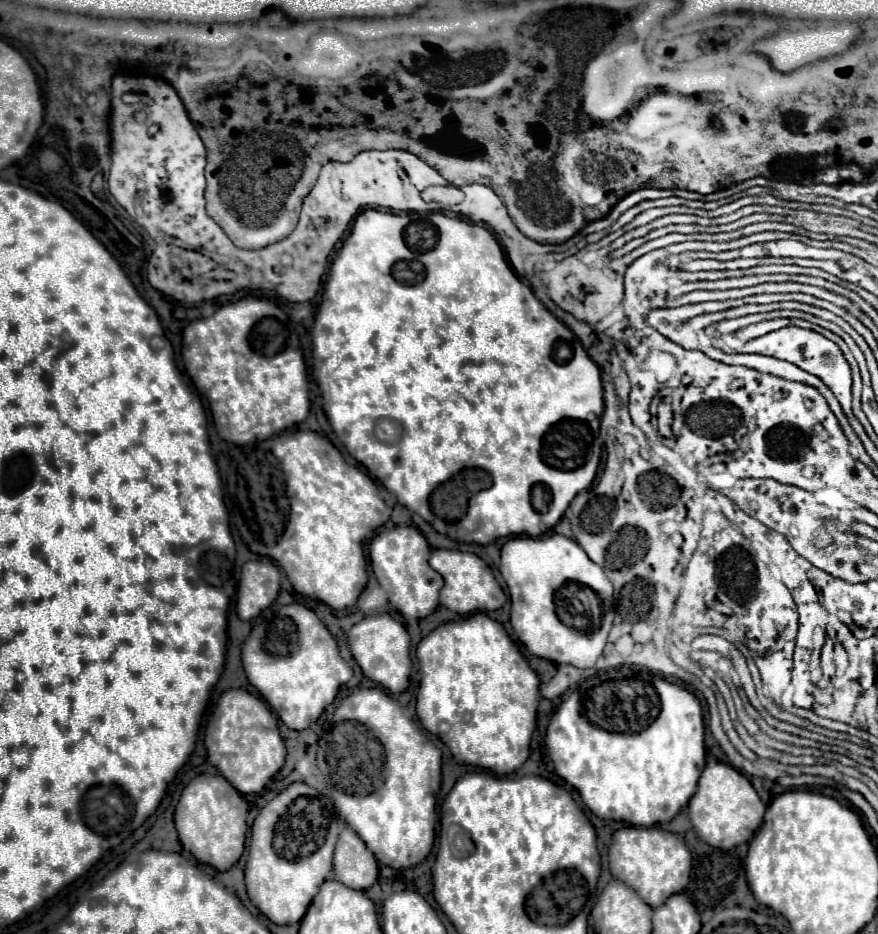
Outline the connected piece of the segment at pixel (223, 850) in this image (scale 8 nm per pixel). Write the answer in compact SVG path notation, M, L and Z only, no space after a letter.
M197 775L181 793L175 807L175 829L185 851L217 871L231 869L245 849L247 801L221 775Z

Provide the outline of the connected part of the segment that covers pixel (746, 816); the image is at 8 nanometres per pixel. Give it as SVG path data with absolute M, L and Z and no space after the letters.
M711 761L701 773L695 797L689 801L689 819L695 833L711 847L733 849L749 843L763 823L765 804L761 801L749 779L735 767L719 761Z

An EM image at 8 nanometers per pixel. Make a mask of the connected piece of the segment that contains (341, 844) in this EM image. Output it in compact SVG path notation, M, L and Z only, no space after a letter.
M349 827L339 833L339 841L333 855L333 871L343 885L359 891L369 889L377 881L379 871L373 853Z

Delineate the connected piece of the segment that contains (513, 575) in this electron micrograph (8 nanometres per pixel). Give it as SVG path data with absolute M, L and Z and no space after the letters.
M553 533L509 539L501 549L499 571L511 597L511 627L527 651L553 663L593 667L607 643L615 615L613 585L603 569L573 539Z

